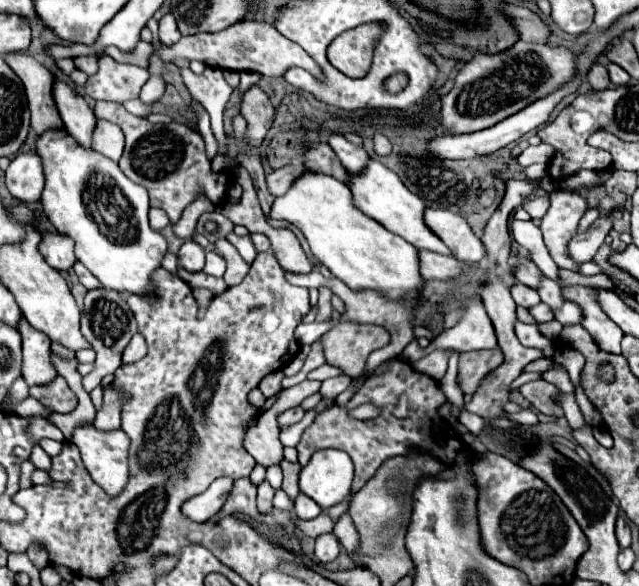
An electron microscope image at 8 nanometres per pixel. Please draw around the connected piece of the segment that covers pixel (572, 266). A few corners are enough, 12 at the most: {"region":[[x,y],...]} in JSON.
{"region":[[571,190],[551,192],[541,218],[545,246],[559,268],[577,272],[569,240],[587,212]]}

